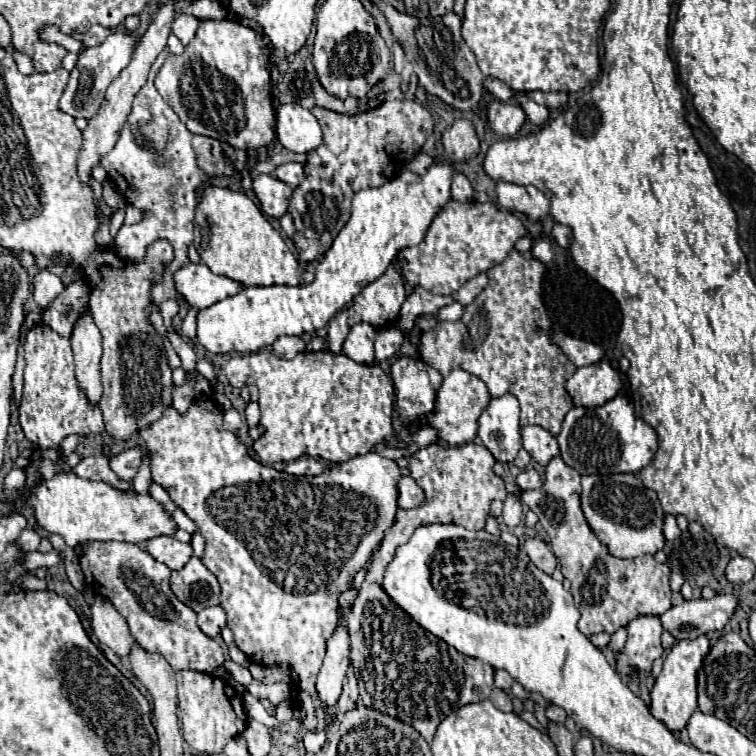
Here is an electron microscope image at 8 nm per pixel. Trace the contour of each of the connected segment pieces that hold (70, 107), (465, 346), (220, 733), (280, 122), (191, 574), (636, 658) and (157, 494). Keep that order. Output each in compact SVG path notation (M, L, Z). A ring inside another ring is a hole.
M115 31L115 33L109 33L109 37L97 45L97 47L89 47L89 49L83 49L79 53L79 59L77 59L77 65L75 69L71 71L71 77L69 77L69 83L61 95L61 101L59 101L59 109L63 113L69 113L71 117L85 117L85 119L91 119L99 105L103 103L103 97L105 97L105 91L107 87L111 85L113 79L119 77L119 73L129 65L137 45L139 45L139 35L135 33L123 33L123 31Z
M513 249L503 263L487 271L485 291L465 307L459 321L439 321L435 329L421 335L419 353L443 375L455 367L473 373L487 383L491 397L513 393L521 403L521 425L539 425L557 437L563 417L573 407L565 391L565 373L571 377L577 367L547 337L551 321L541 297L543 273L541 261L525 259Z
M177 671L177 697L179 701L179 719L181 731L187 745L199 753L221 753L225 743L239 735L245 729L245 713L241 709L239 699L231 691L225 693L225 681L199 671ZM237 705L237 707L235 707Z
M281 105L277 109L277 139L293 153L311 153L323 141L321 125L309 109L301 105Z
M191 557L183 569L171 573L171 591L193 611L215 605L215 601L219 605L217 577L197 557Z
M655 615L637 617L627 625L627 631L629 637L625 649L617 657L619 671L627 675L631 675L633 669L649 671L653 661L663 655L663 647L661 647L663 625L659 617Z
M152 482L149 488L149 495L153 497L156 501L159 501L159 503L163 504L169 511L169 513L173 513L173 511L176 509L175 504L171 501L169 494L163 487L160 485Z

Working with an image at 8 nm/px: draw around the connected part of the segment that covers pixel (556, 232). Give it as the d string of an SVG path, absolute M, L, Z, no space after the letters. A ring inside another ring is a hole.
M555 223L555 225L553 225L553 231L551 231L551 237L553 237L561 247L569 247L569 229L567 229L565 225Z

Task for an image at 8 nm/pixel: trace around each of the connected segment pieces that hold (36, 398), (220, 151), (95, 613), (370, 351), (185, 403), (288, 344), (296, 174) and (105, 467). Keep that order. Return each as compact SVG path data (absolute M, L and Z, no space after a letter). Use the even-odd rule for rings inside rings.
M35 325L25 337L25 385L19 407L19 421L29 443L37 449L57 449L67 435L103 431L103 417L97 403L89 403L79 387L73 369L73 353L67 337L55 333L49 325Z
M193 135L193 149L197 153L199 167L209 177L231 177L233 173L243 169L247 159L245 151L237 151L227 143L203 135Z
M95 597L95 603L91 605L91 627L97 639L117 655L131 653L135 639L129 633L129 625L105 597Z
M353 325L345 343L343 343L343 355L357 363L373 363L375 361L375 335L377 331L371 325Z
M185 382L181 386L173 387L172 405L179 413L185 413L194 401L194 390L188 382Z
M279 337L273 343L273 353L283 359L293 359L301 351L305 351L305 343L299 337Z
M285 163L275 169L275 177L283 183L297 187L303 181L303 165L301 163Z
M89 455L89 457L83 457L79 461L77 467L71 469L77 477L83 477L83 479L93 479L93 481L105 481L113 487L119 489L119 479L115 477L115 473L111 473L109 469L109 457L105 455Z

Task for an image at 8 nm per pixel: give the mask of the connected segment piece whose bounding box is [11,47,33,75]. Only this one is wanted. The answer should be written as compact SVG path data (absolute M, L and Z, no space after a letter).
M11 47L11 53L13 53L13 59L15 59L19 71L25 73L25 75L31 75L31 73L33 73L33 61L31 61L31 57L25 55L25 53L19 53L19 51L13 49L13 47Z

